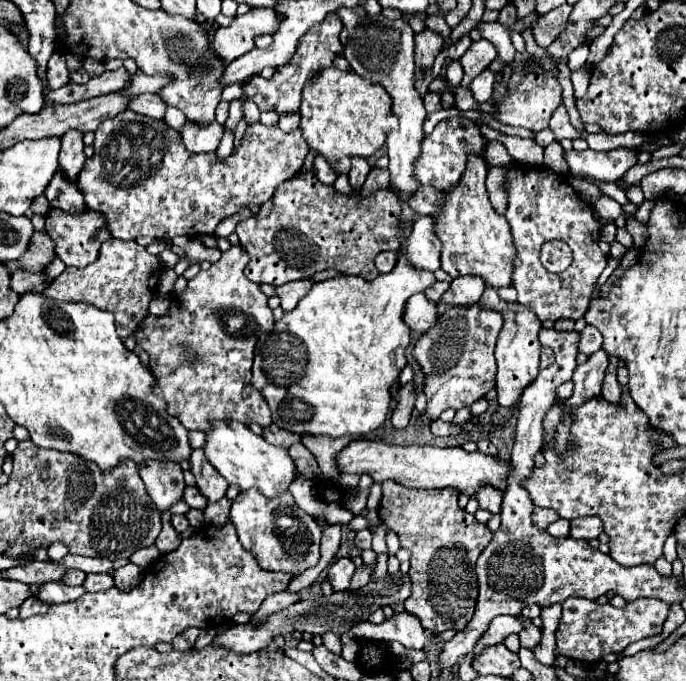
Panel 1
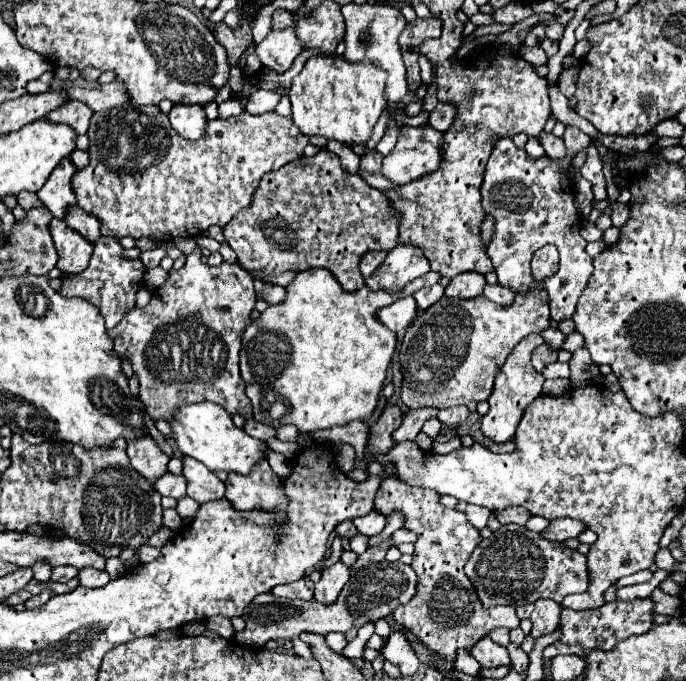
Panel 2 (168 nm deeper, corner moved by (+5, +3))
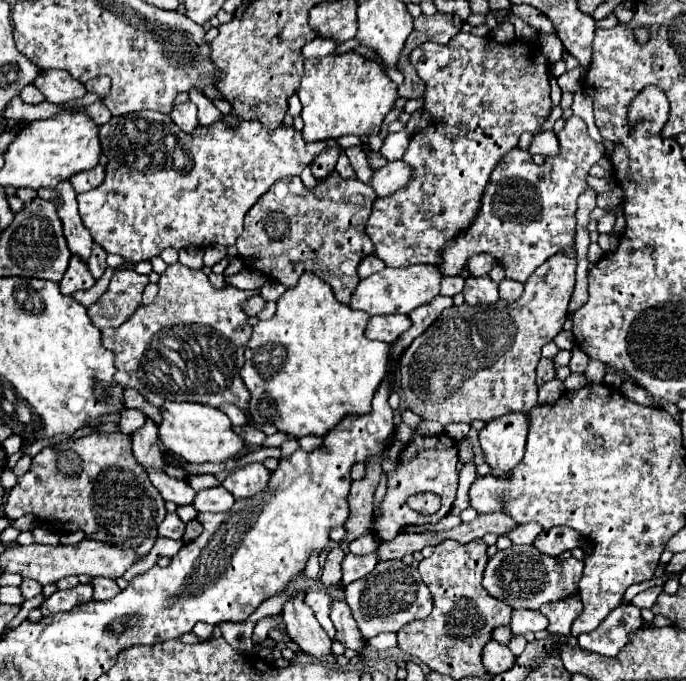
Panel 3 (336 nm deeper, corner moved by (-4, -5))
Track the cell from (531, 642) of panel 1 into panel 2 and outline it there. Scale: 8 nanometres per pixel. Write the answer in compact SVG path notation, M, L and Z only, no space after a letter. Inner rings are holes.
M393 476L381 482L375 496L375 510L383 516L401 512L405 516L403 528L417 534L411 566L415 568L419 582L413 600L393 612L399 626L411 630L425 646L445 656L447 660L453 660L459 648L471 650L471 646L475 646L495 626L503 626L509 630L519 628L521 620L515 608L511 605L483 608L477 592L473 590L473 584L463 572L465 562L469 560L475 546L481 542L479 530L467 522L463 512L443 506L437 492L407 486Z

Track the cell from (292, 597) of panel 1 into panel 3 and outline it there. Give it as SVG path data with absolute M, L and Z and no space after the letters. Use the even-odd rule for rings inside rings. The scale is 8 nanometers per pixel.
M322 590L310 592L310 594L306 596L306 604L314 610L316 620L322 624L322 628L326 630L326 634L328 634L330 638L334 638L334 624L332 624L332 620L330 620L330 604L332 604L332 602L334 602L334 598L332 598L330 594L322 592Z

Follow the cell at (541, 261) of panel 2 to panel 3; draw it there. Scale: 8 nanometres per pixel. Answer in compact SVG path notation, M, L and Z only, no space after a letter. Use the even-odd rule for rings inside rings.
M572 246L572 248L568 248L566 252L558 252L558 254L550 256L550 260L546 260L546 264L538 266L536 272L530 276L530 280L524 284L524 294L522 294L516 302L498 300L498 302L494 302L494 304L490 304L490 306L488 306L488 304L486 304L486 306L484 306L484 304L482 304L482 306L468 306L468 304L462 304L462 306L452 306L452 308L448 308L446 312L442 312L442 316L440 316L422 336L418 336L418 338L410 344L410 348L402 354L402 358L400 358L400 374L402 374L400 384L402 384L402 392L404 392L404 396L406 396L406 406L408 406L412 412L416 412L420 418L424 418L424 420L438 420L442 426L448 426L448 424L452 424L452 422L466 422L466 424L470 424L472 420L490 422L490 420L494 420L494 418L498 418L498 416L504 416L504 414L508 414L508 412L528 412L530 408L534 408L534 406L538 404L536 364L538 364L538 360L540 360L540 348L542 348L544 344L552 342L554 336L562 330L562 326L564 326L564 322L566 322L566 318L568 318L566 310L568 310L568 302L570 302L574 284L576 284L576 250L574 250L574 246ZM418 372L432 372L430 378L428 378L428 392L424 392L422 386L418 384L418 382L424 382L424 380L420 380Z

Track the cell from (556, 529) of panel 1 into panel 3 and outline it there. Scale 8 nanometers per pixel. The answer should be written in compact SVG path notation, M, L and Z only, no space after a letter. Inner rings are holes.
M528 522L528 524L518 524L514 530L510 530L506 536L512 540L512 544L532 544L534 538L542 532L540 524Z

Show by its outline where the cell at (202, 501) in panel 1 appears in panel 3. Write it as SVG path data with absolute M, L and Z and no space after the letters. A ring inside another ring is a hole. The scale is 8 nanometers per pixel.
M146 468L146 472L150 476L150 482L156 486L156 490L162 494L164 500L174 502L178 506L192 504L194 502L196 492L188 486L186 480L170 478L164 470L158 470L158 468Z

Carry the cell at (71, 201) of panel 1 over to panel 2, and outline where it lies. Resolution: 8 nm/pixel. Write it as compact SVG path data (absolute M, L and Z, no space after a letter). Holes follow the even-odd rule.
M73 204L73 208L69 208L69 212L65 212L65 224L69 228L77 230L79 234L83 234L91 242L95 242L101 236L99 222L93 216L87 216L87 212L81 212L81 208L77 208L77 204Z

